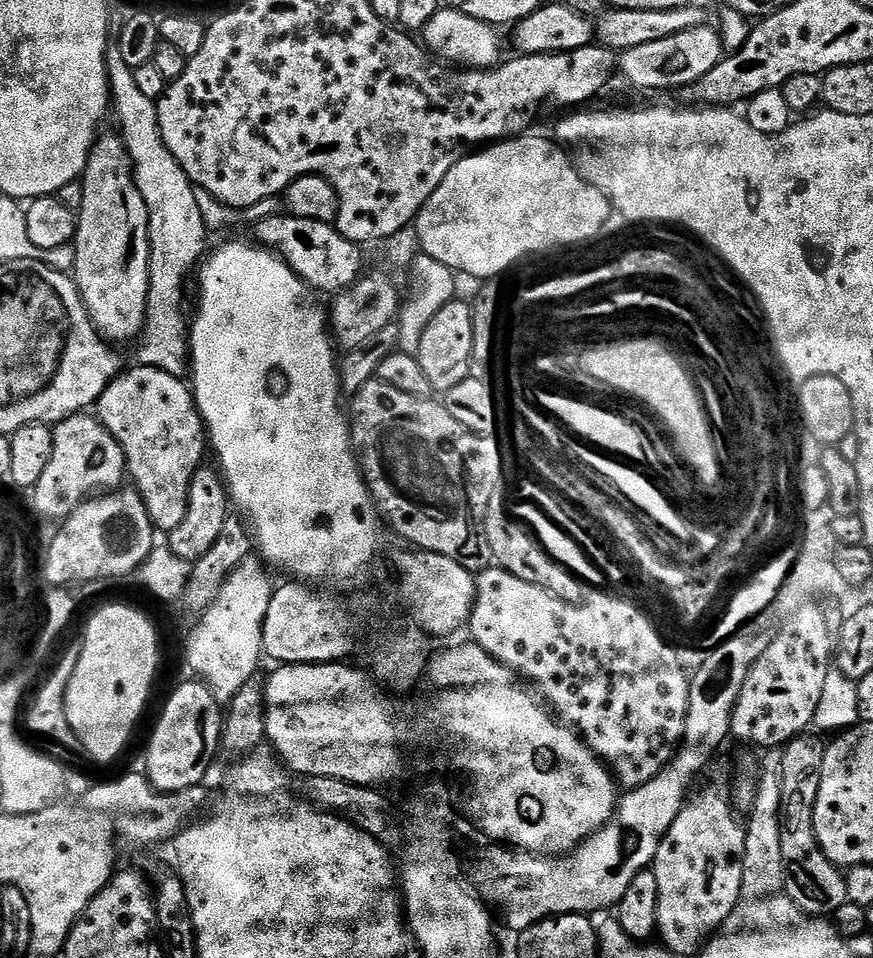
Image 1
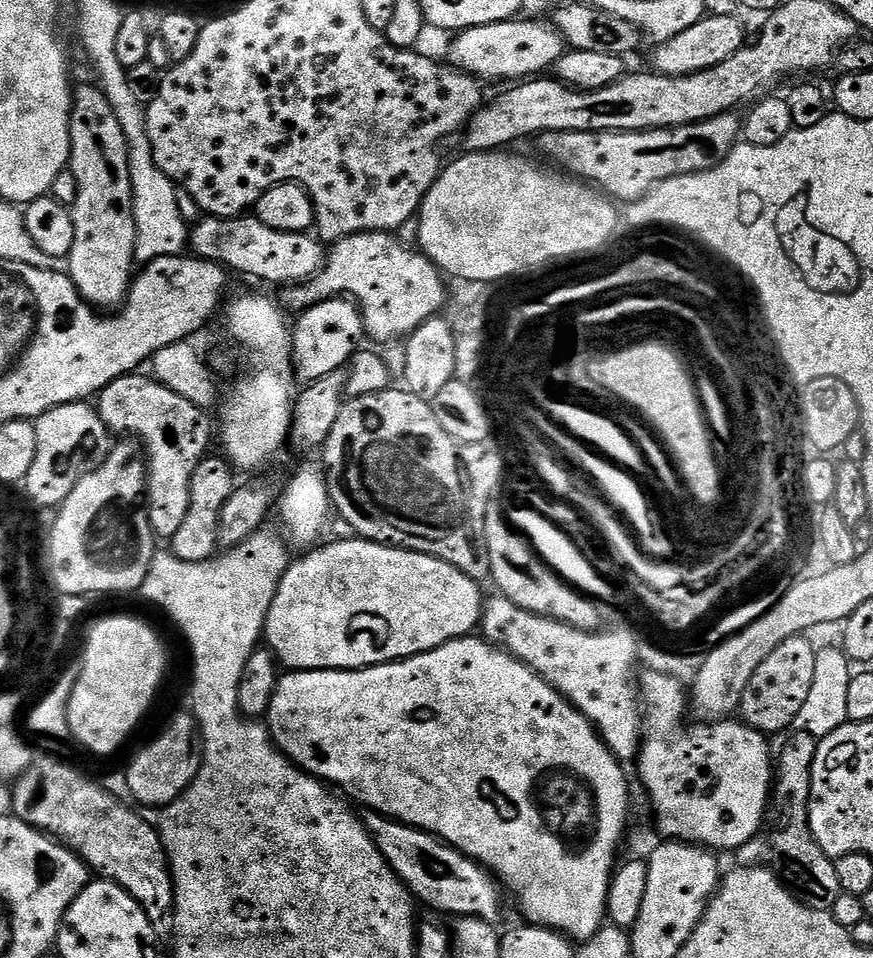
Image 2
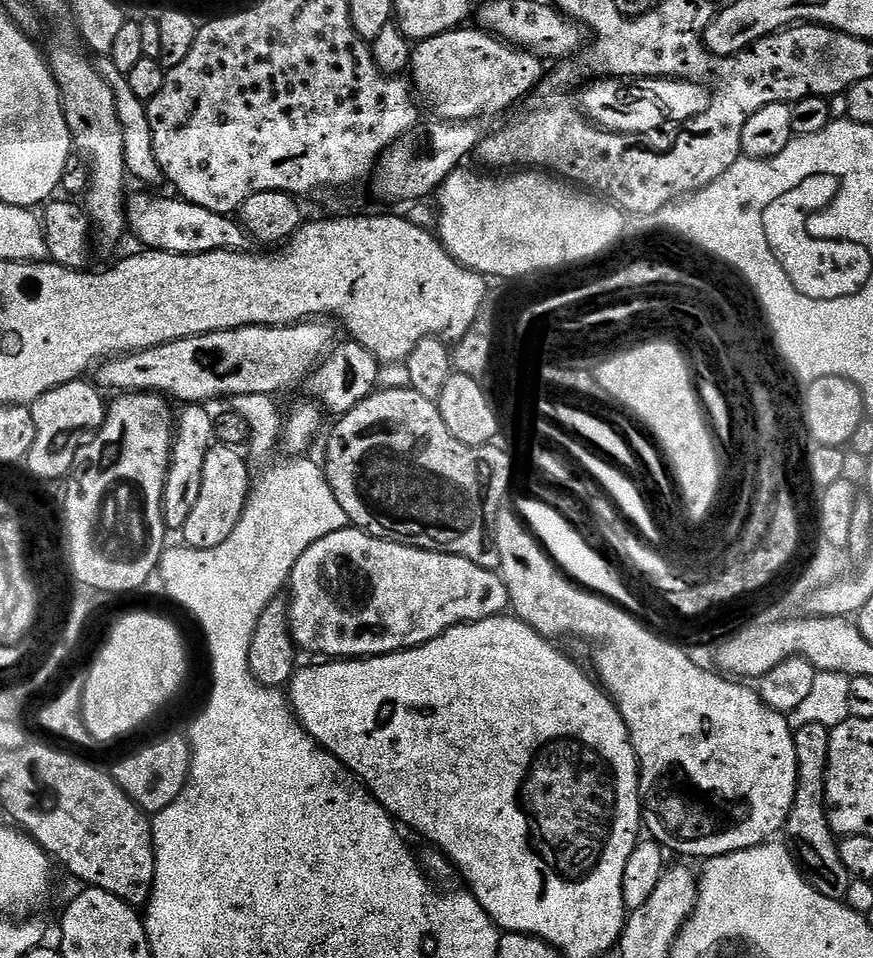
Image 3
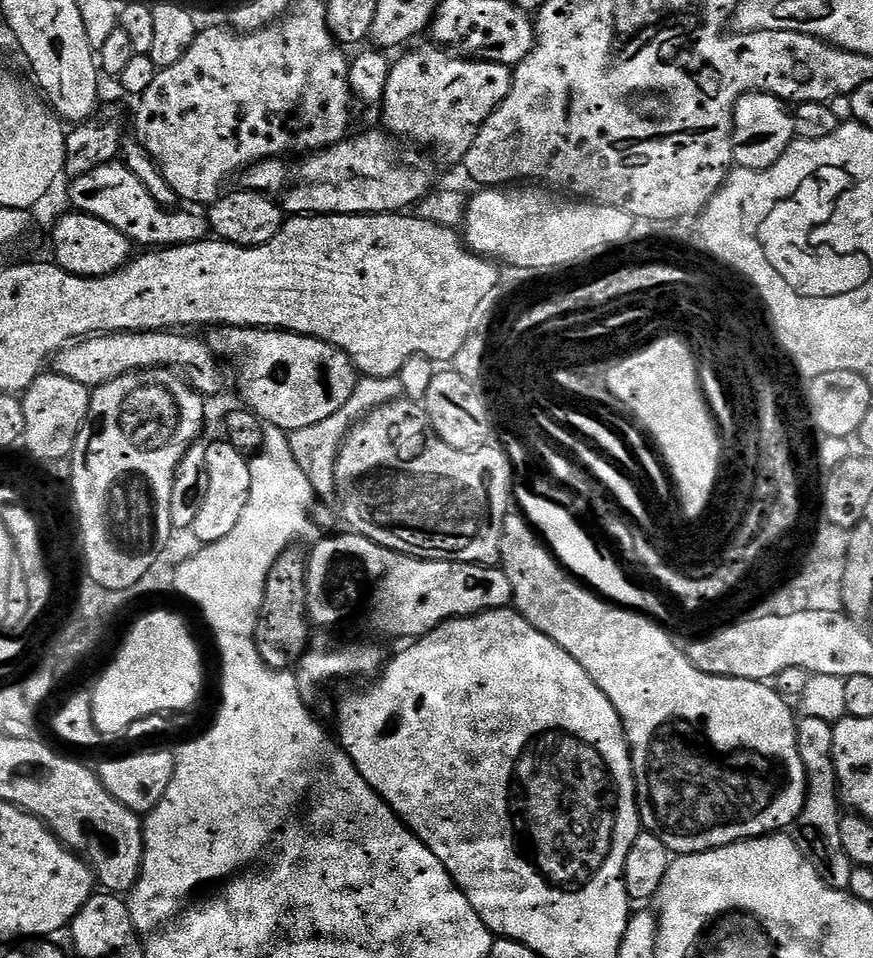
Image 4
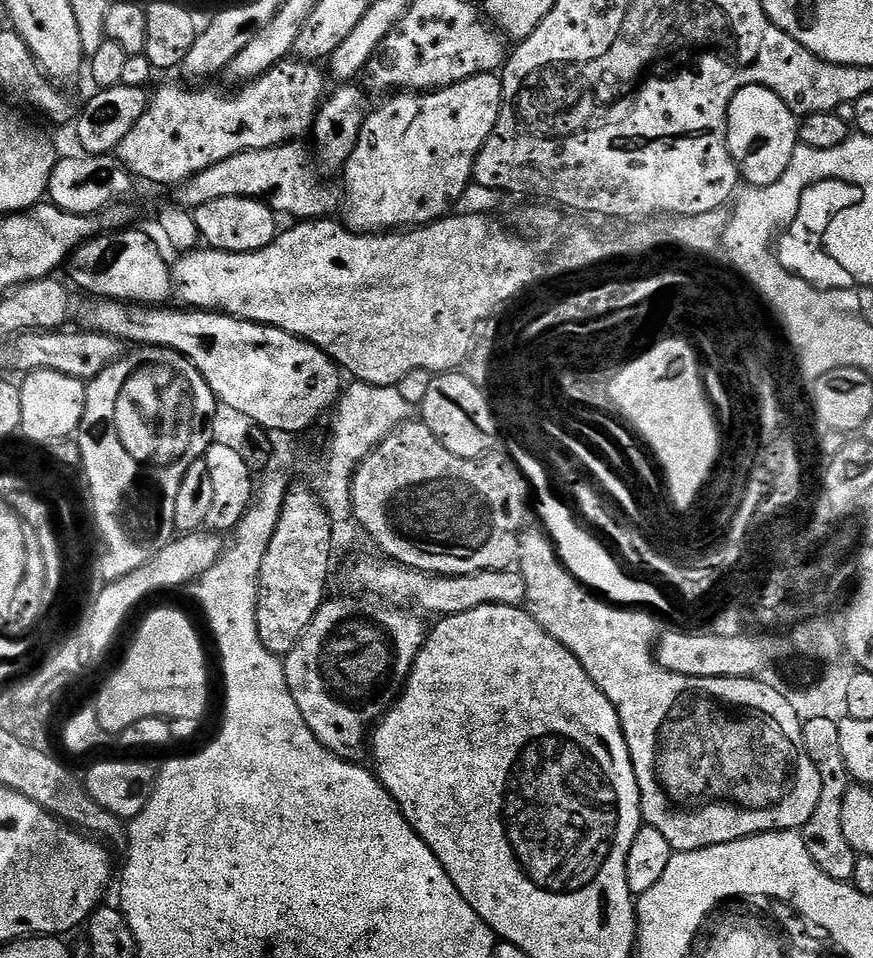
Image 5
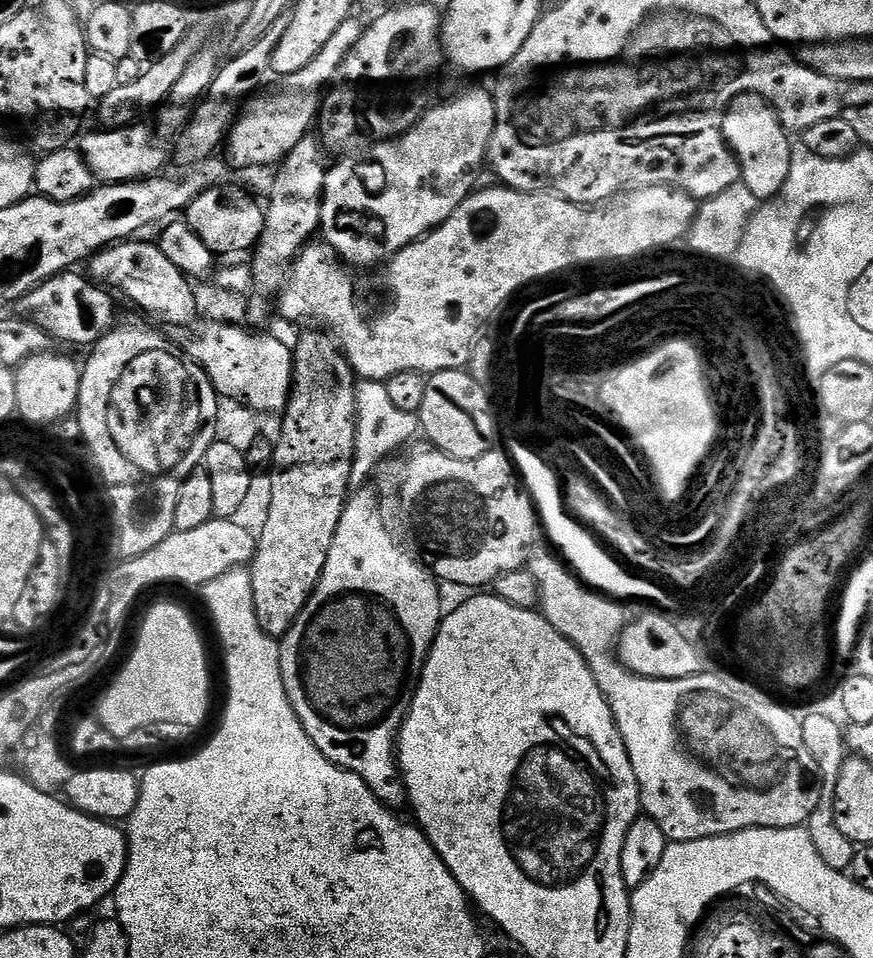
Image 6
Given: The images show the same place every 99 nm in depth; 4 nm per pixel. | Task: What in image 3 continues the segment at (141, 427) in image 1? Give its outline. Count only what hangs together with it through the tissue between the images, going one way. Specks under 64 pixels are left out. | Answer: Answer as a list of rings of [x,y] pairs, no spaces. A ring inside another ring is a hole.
[[[203,403],[188,404],[181,408],[184,409],[181,412],[179,409],[178,419],[174,424],[172,461],[164,487],[164,526],[168,530],[182,530],[186,526],[186,518],[190,518],[190,513],[198,503],[198,493],[202,491],[202,465],[217,439],[216,424],[212,421],[211,414],[204,409],[207,407]]]

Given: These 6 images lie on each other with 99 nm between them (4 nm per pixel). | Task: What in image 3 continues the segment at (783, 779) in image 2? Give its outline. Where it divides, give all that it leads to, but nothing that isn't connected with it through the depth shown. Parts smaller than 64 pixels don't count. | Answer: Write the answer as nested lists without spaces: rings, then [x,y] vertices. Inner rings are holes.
[[[806,725],[795,729],[794,750],[798,758],[794,806],[786,825],[787,843],[794,853],[808,881],[826,898],[844,900],[853,877],[842,866],[838,837],[828,824],[828,810],[824,806],[824,770],[830,746],[830,730],[826,725]]]

